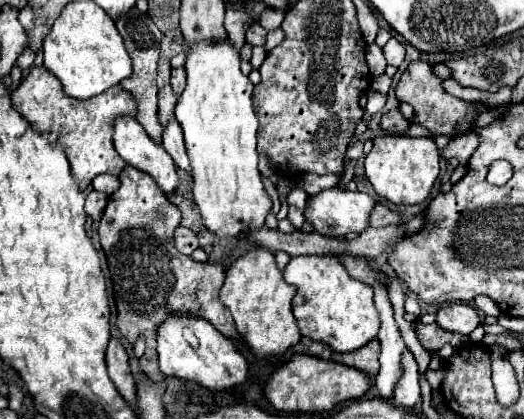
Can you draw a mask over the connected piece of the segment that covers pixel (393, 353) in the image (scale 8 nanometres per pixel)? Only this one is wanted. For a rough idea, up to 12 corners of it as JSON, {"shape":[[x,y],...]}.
{"shape":[[374,286],[380,312],[380,372],[374,382],[384,400],[392,398],[406,348],[394,320],[388,292]]}

